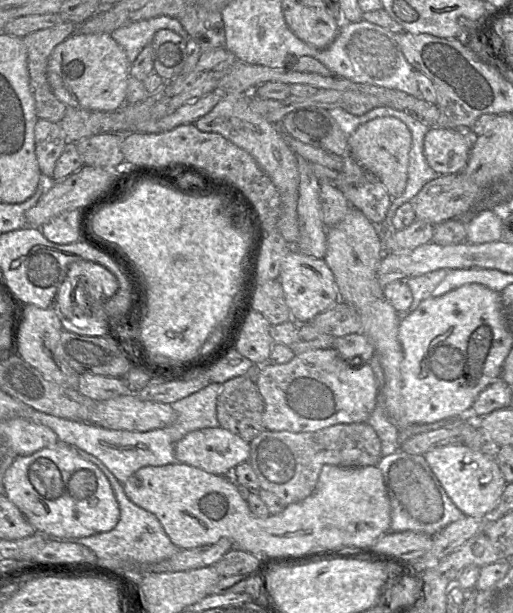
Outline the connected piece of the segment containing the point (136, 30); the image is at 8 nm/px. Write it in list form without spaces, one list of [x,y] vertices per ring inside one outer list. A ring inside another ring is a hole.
[[[158,16],[133,22],[115,29],[110,35],[124,49],[128,61],[134,62],[146,45],[150,44],[155,33],[169,29],[186,41],[190,38],[176,17]]]

